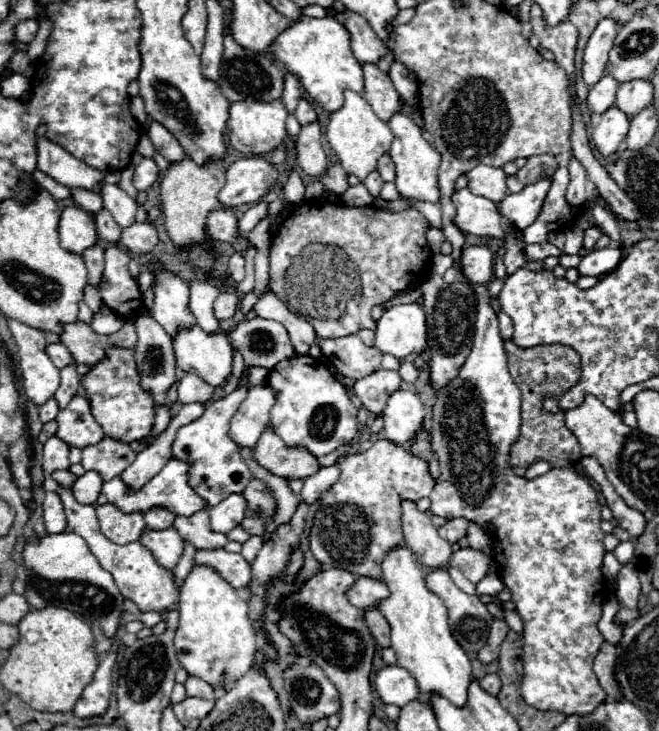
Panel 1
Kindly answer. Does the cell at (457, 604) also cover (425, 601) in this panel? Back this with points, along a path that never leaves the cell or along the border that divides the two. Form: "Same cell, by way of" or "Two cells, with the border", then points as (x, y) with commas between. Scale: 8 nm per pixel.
Two cells, with the border (426, 573), (425, 582), (427, 588), (434, 595), (437, 595), (447, 607), (448, 623), (454, 639), (471, 656)

